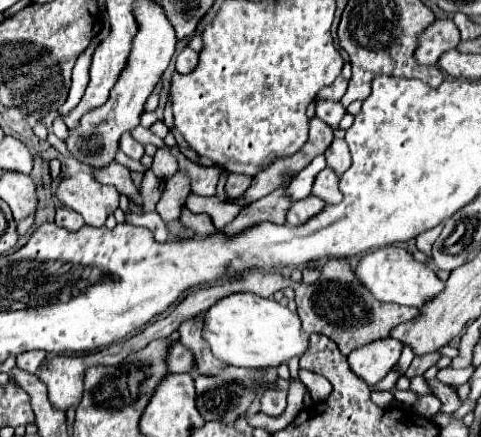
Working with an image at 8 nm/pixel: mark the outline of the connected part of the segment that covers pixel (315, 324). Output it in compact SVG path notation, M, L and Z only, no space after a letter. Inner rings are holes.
M329 260L323 266L321 278L313 284L295 284L295 304L297 304L297 314L301 318L303 324L303 332L305 334L325 334L329 336L341 350L341 354L349 354L351 350L379 340L379 338L387 338L391 328L413 320L415 316L419 316L417 308L407 308L407 306L397 306L391 302L379 302L375 300L355 278L351 266L347 260ZM319 314L323 314L323 322L319 318Z

